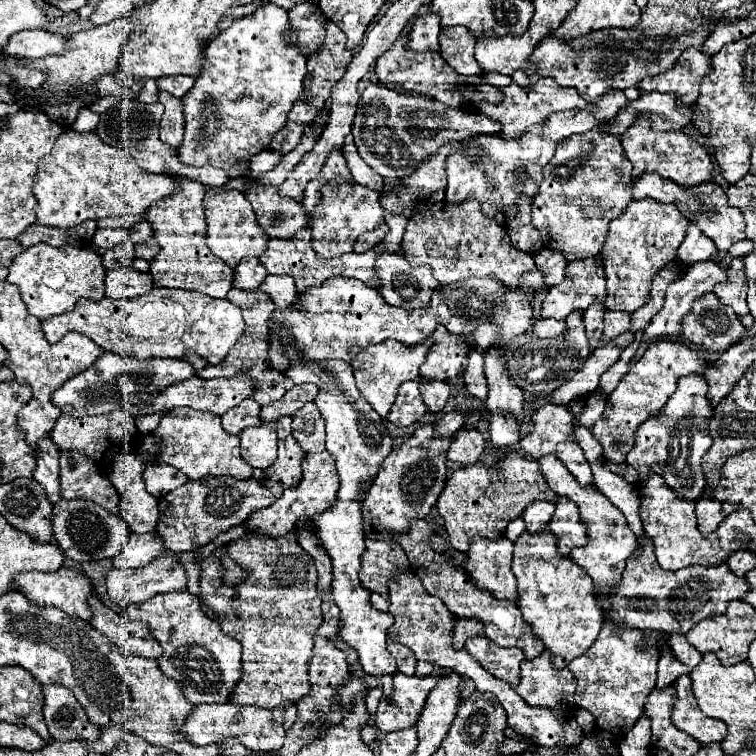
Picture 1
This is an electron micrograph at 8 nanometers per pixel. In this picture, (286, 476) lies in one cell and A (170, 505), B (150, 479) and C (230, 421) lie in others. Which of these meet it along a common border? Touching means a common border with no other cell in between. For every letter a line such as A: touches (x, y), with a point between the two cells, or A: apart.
A: touches (267, 489)
B: apart
C: apart

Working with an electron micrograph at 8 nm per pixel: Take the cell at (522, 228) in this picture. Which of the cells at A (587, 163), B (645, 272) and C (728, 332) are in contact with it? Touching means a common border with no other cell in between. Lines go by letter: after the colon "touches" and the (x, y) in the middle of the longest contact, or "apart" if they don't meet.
A: touches (534, 224)
B: apart
C: apart

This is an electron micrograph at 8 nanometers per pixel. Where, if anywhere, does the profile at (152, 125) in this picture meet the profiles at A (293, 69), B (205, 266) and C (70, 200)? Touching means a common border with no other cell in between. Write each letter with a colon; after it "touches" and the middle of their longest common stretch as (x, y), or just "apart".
A: touches (203, 165)
B: touches (189, 178)
C: touches (129, 154)

